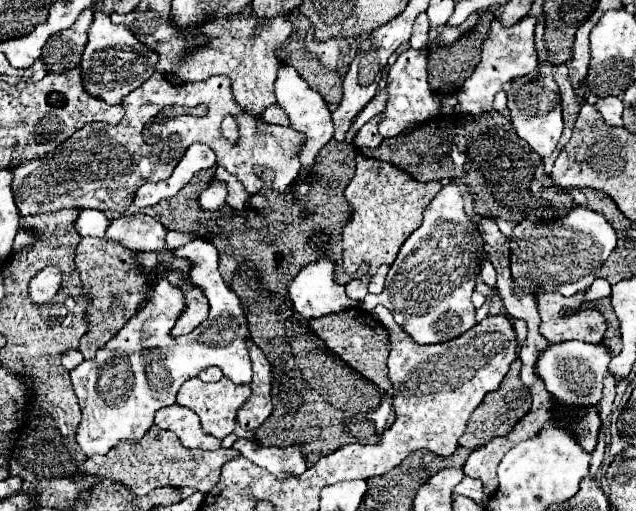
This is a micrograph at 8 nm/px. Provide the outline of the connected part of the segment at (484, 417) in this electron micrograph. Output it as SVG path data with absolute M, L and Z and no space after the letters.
M514 360L512 366L510 366L510 370L508 370L508 374L504 376L500 388L494 390L494 392L490 392L482 400L482 404L472 412L472 416L468 420L468 428L466 428L464 436L460 438L460 446L476 450L476 448L488 444L488 440L492 440L492 438L506 436L516 426L516 422L528 414L528 410L532 406L532 398L528 394L528 388L520 380L520 366L522 366L522 362Z

